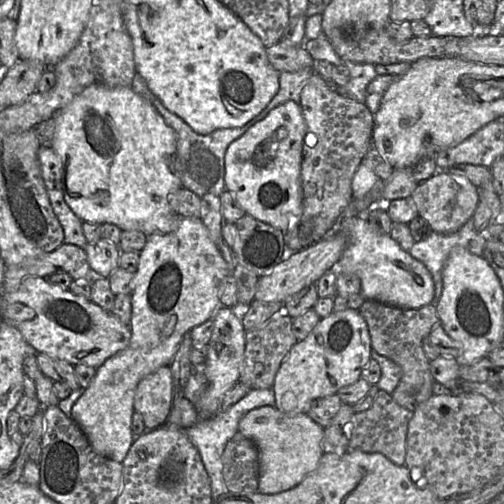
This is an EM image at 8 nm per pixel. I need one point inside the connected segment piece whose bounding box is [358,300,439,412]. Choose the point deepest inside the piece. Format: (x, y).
(397, 333)

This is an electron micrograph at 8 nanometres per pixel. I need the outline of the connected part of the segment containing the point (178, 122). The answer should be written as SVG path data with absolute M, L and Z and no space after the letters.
M137 72L134 74L131 88L135 93L148 100L157 109L166 124L174 130L176 135L177 172L181 186L194 192L200 198L208 193L220 196L225 191L225 152L229 144L248 129L247 123L240 127L216 129L208 134L199 134L180 117L169 111L150 91L143 77Z

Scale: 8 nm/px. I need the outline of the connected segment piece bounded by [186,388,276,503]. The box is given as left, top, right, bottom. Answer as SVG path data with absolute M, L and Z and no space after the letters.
M273 388L251 390L237 403L225 412L219 412L215 417L207 420L199 420L194 426L186 429L190 441L197 448L206 472L210 478L211 496L213 500L228 493L223 478L222 454L228 441L238 432L241 418L249 411L263 406L276 407Z

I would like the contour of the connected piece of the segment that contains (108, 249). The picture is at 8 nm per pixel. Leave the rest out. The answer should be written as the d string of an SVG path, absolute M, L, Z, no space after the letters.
M100 238L88 243L84 249L94 277L108 278L118 268L120 249L110 241Z

